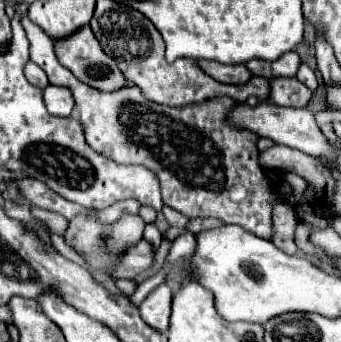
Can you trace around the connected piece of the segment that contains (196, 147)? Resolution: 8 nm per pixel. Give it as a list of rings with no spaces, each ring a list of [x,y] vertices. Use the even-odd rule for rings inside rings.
[[[28,17],[22,19],[22,27],[30,41],[30,59],[46,71],[52,85],[62,85],[72,91],[84,133],[88,133],[88,145],[96,153],[114,163],[148,167],[160,179],[164,205],[190,219],[214,217],[224,223],[240,225],[258,237],[272,239],[272,201],[274,195],[278,195],[276,179],[270,173],[266,173],[268,177],[262,173],[256,149],[258,135],[226,125],[226,111],[230,111],[236,101],[230,97],[216,97],[186,107],[168,107],[148,101],[136,85],[102,93],[78,81],[58,63],[54,43],[50,43]],[[234,183],[244,185],[248,191],[240,203],[234,203],[228,195]]]

